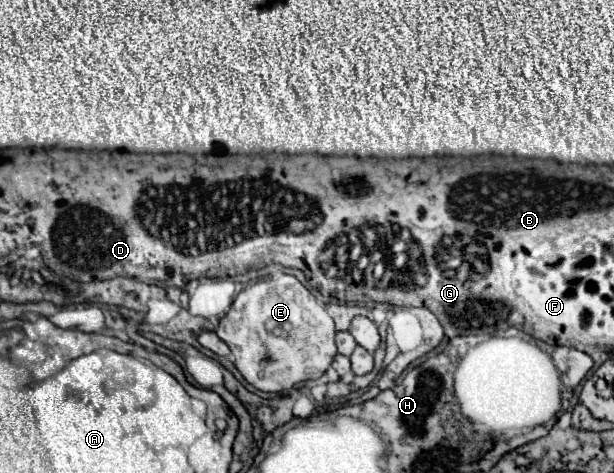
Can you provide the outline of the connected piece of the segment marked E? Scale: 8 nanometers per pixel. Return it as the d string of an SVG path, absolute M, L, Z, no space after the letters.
M280 275L276 279L258 281L242 289L236 301L232 303L230 311L220 319L216 335L230 347L232 361L242 373L242 377L250 385L266 393L280 393L284 389L292 389L296 383L322 377L336 357L336 331L332 317L326 313L324 307L318 305L316 297L292 275Z

